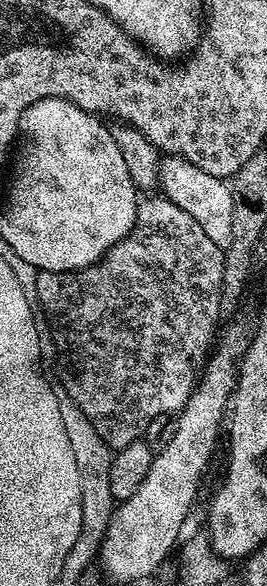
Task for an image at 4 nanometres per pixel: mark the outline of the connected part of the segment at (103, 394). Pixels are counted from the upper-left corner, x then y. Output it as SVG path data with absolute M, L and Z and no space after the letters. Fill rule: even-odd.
M160 198L161 200L137 201L137 220L133 223L133 228L128 236L124 236L110 252L106 252L96 264L90 268L80 268L78 272L43 272L38 271L35 290L37 291L37 304L40 315L43 317L43 324L49 327L49 332L53 335L53 344L57 347L57 376L61 379L64 395L72 398L83 410L83 414L95 426L99 438L108 448L118 449L123 446L131 446L131 442L142 439L151 422L151 418L160 416L173 416L180 413L181 407L187 402L187 398L193 393L193 387L201 375L205 361L211 355L214 347L213 331L217 328L217 319L221 316L223 309L223 266L225 265L225 254L222 248L215 246L211 238L203 231L203 226L191 218L179 206L175 206L172 200Z

